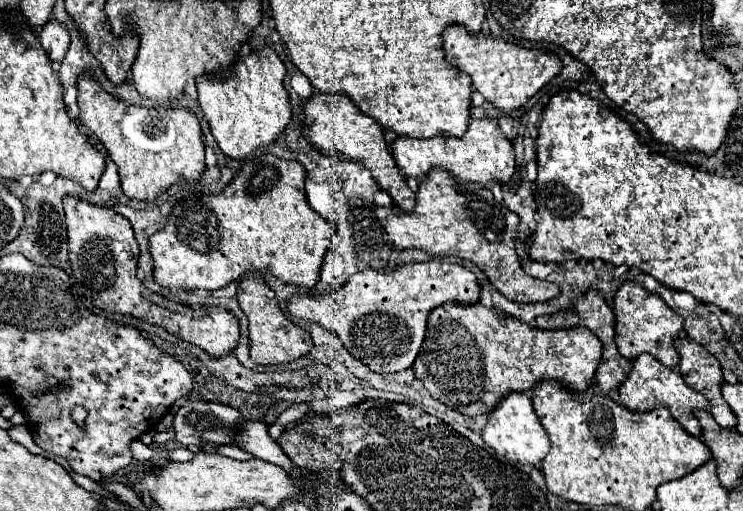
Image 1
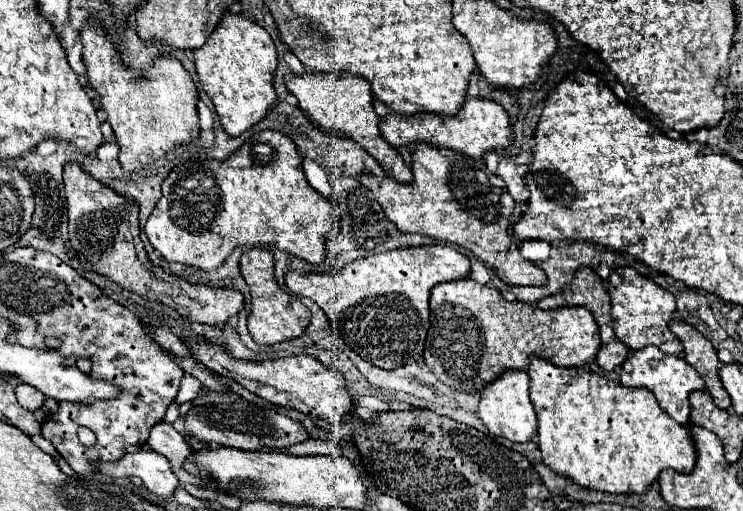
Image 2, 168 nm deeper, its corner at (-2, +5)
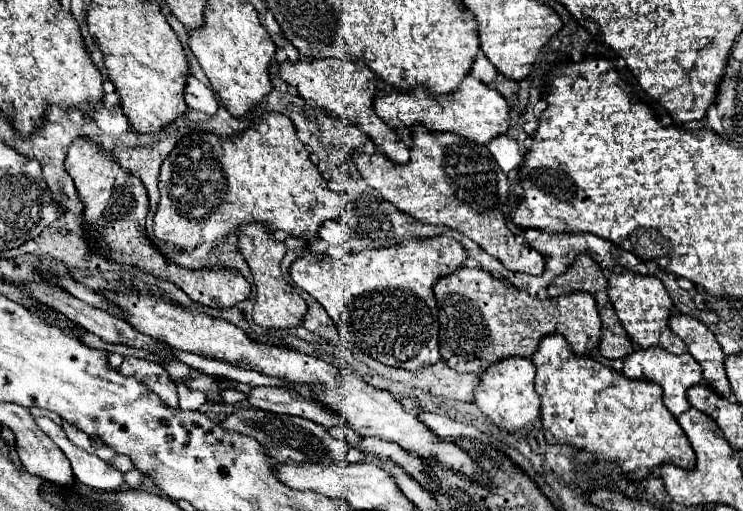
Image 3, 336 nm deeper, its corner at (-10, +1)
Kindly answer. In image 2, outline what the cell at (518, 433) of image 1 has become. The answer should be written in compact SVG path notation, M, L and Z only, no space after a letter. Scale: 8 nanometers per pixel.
M510 370L502 374L496 382L488 384L482 390L482 400L478 408L478 418L490 430L490 434L498 438L506 438L510 442L532 442L536 440L536 412L528 392L528 374L524 370Z

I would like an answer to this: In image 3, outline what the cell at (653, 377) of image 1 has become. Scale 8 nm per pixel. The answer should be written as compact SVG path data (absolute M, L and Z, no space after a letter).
M660 346L634 350L630 356L624 358L622 372L628 378L642 378L642 380L658 382L662 386L662 390L664 390L664 404L674 416L678 416L678 414L682 414L682 412L686 412L690 408L690 402L686 398L686 390L690 386L696 386L696 384L702 382L702 368L688 352L684 352L680 356L674 356L674 354L668 354L666 350L662 350Z

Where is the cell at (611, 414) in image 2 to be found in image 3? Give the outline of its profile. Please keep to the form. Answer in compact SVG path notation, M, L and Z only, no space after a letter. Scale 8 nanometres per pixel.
M548 334L532 356L536 366L536 392L540 394L540 418L548 444L570 444L584 448L598 460L620 464L630 480L646 478L656 466L672 462L680 468L694 468L696 456L688 436L662 402L662 388L650 380L632 380L590 356L576 356L562 334Z

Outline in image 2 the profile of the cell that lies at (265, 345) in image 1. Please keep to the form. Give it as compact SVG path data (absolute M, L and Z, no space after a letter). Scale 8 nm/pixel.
M252 248L252 250L244 252L240 258L240 272L242 272L242 276L250 288L250 296L252 296L252 312L248 316L248 330L256 344L272 346L272 344L278 344L284 340L298 338L306 332L306 328L310 324L310 310L306 306L302 306L302 302L298 298L292 298L290 294L280 290L280 286L274 280L274 258L268 250Z

